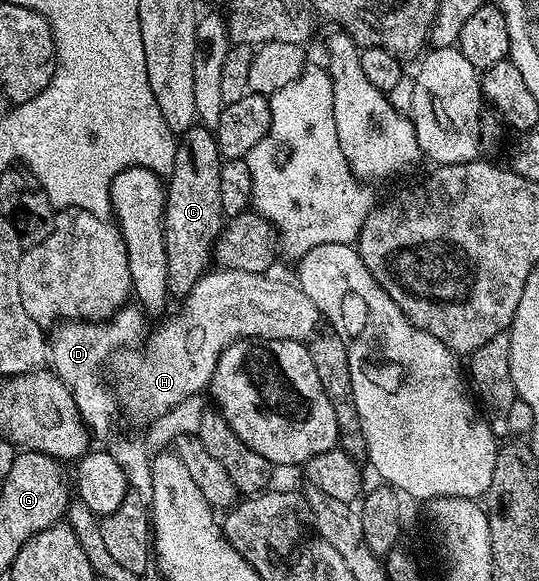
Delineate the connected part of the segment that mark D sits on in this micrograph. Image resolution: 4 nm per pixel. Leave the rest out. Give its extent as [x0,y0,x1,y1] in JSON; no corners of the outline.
[48,306,147,437]

